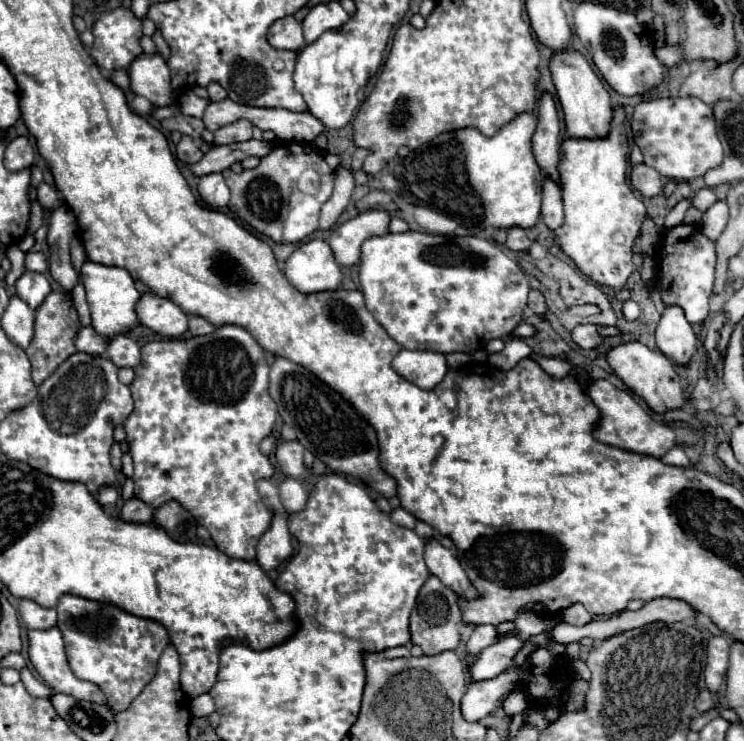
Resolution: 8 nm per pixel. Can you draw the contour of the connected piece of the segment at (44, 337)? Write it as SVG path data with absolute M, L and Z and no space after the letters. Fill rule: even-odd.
M50 293L42 305L36 309L36 325L34 325L34 339L30 343L30 347L26 349L26 355L30 357L32 363L32 381L34 385L40 385L46 377L50 377L54 373L54 369L58 369L58 365L62 365L62 361L66 361L72 353L76 353L74 347L74 337L80 329L80 321L78 321L78 313L76 307L72 303L72 297L66 293Z

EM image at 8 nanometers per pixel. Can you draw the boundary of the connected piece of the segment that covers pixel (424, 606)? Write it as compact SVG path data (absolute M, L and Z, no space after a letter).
M434 575L422 585L418 593L416 607L412 609L410 615L410 635L412 643L420 645L424 655L436 655L448 649L456 649L460 643L460 621L462 621L462 611L460 611L460 601L452 589L442 585L442 581Z

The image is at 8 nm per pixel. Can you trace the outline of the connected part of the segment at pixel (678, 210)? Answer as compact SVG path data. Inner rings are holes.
M688 199L678 201L678 205L674 205L674 207L668 211L664 225L666 225L666 227L680 225L680 223L682 223L682 219L684 219L684 215L686 215L686 211L688 211L688 207L690 207L690 201L688 201Z

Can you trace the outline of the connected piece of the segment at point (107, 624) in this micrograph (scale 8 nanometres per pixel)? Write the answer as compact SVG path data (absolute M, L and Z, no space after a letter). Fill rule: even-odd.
M62 595L56 609L58 629L64 637L72 673L78 679L98 685L114 711L128 709L134 697L156 675L158 659L170 643L166 629L156 621L134 617L116 605L90 601L76 595Z

